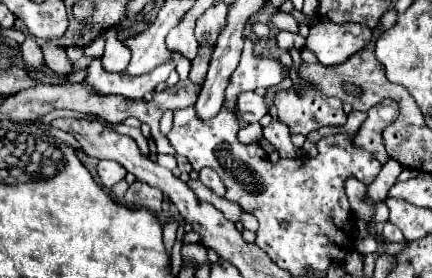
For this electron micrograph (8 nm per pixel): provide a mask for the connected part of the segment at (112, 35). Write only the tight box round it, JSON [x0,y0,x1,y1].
[102,26,130,72]

